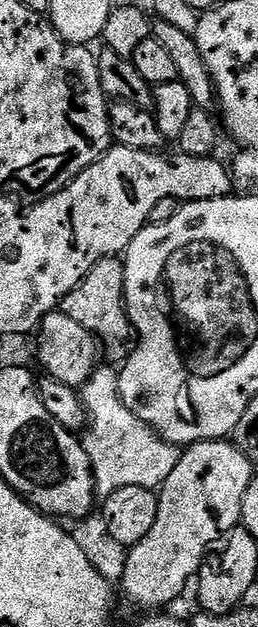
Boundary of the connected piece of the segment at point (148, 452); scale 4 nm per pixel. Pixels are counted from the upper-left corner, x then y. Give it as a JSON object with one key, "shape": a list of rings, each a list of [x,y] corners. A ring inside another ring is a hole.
{"shape":[[[96,367],[91,379],[83,385],[81,395],[86,409],[86,423],[91,433],[82,437],[81,443],[89,454],[95,475],[95,490],[106,498],[121,486],[162,486],[173,474],[181,452],[176,445],[161,439],[119,396],[119,373],[114,367]]]}

